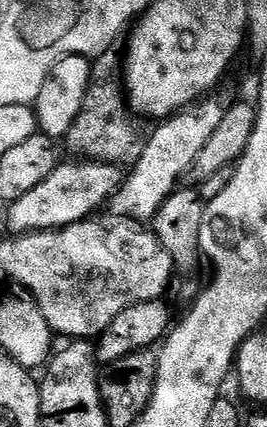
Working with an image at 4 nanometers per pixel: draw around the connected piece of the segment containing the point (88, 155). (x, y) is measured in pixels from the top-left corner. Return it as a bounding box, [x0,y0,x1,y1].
[65,50,144,166]

